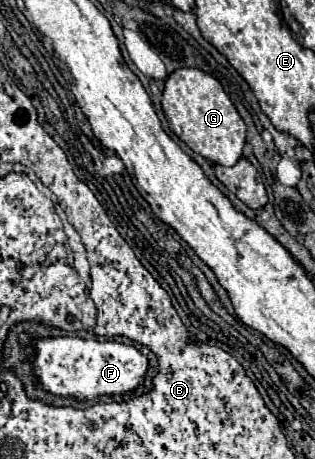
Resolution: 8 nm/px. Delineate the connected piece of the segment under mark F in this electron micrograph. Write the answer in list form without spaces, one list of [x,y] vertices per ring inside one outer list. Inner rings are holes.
[[[22,334],[20,344],[32,344],[36,348],[34,372],[40,386],[58,396],[74,396],[78,400],[96,398],[102,394],[128,394],[138,388],[148,370],[148,360],[136,348],[120,342],[98,342],[84,338],[44,338],[32,340]]]

